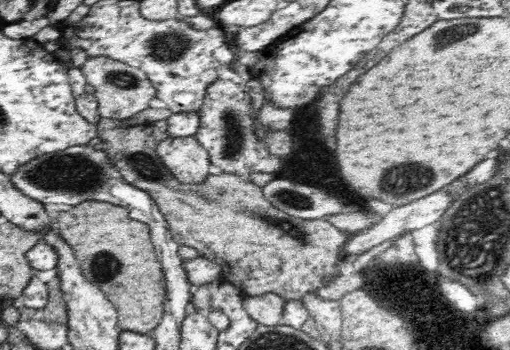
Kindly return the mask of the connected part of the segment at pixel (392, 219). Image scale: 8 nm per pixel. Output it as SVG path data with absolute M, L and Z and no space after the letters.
M441 189L408 204L394 206L392 210L381 217L381 220L376 222L376 224L368 230L349 236L344 246L345 258L362 255L371 248L374 248L374 246L378 246L378 244L382 244L382 242L386 242L386 240L390 240L390 238L394 238L394 236L396 237L396 234L400 234L402 230L418 230L418 228L422 228L422 222L424 222L424 226L434 224L434 222L440 220L444 212L448 210L448 207L452 204L452 200L454 200L454 197L450 196L445 189Z

